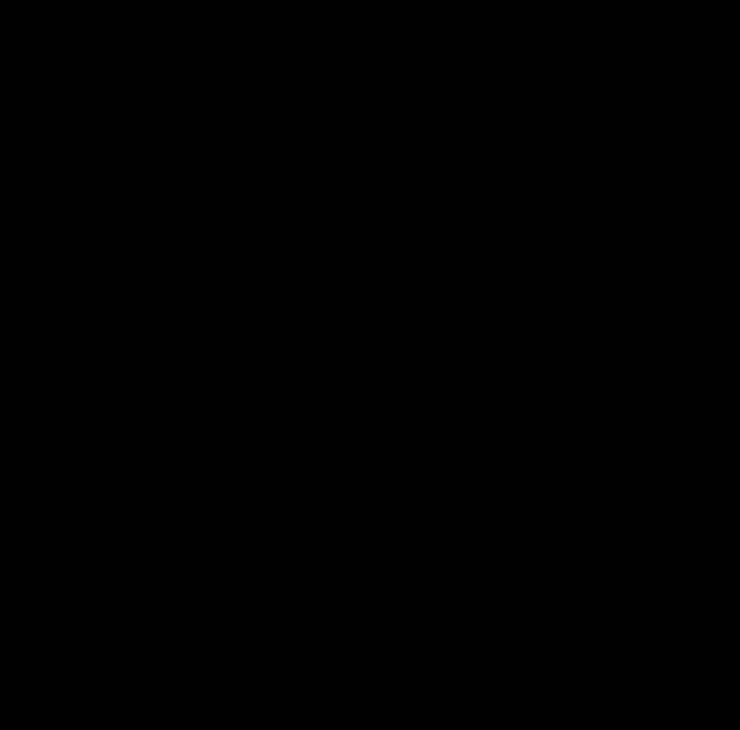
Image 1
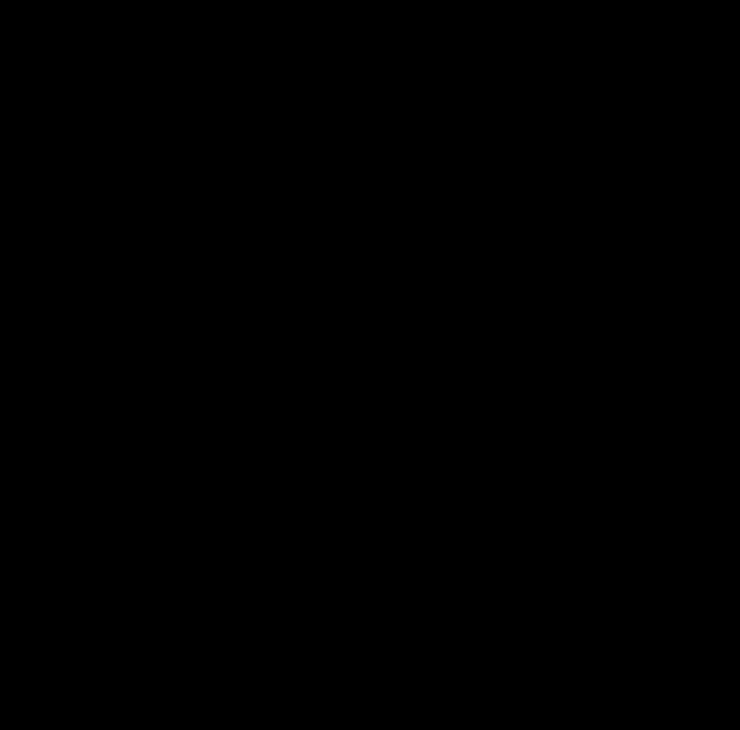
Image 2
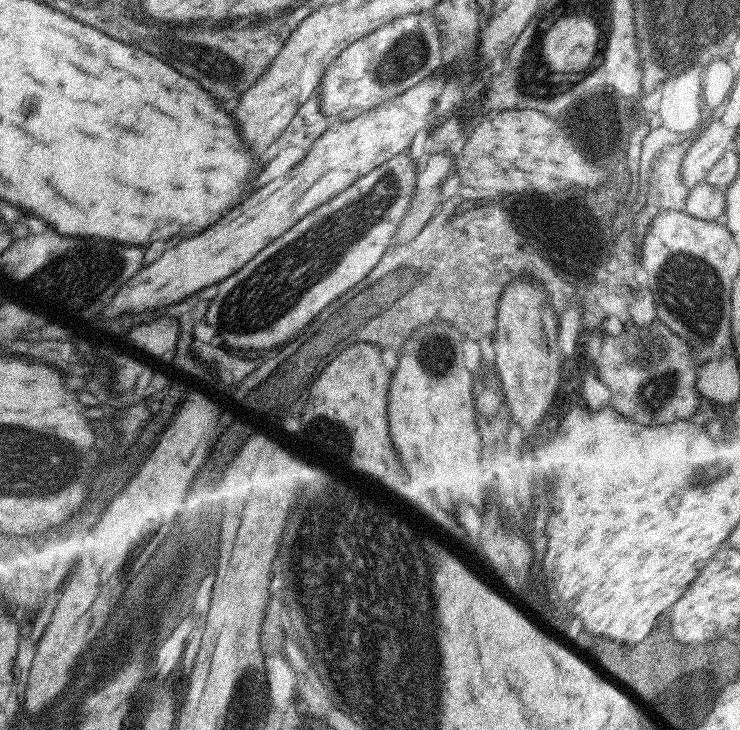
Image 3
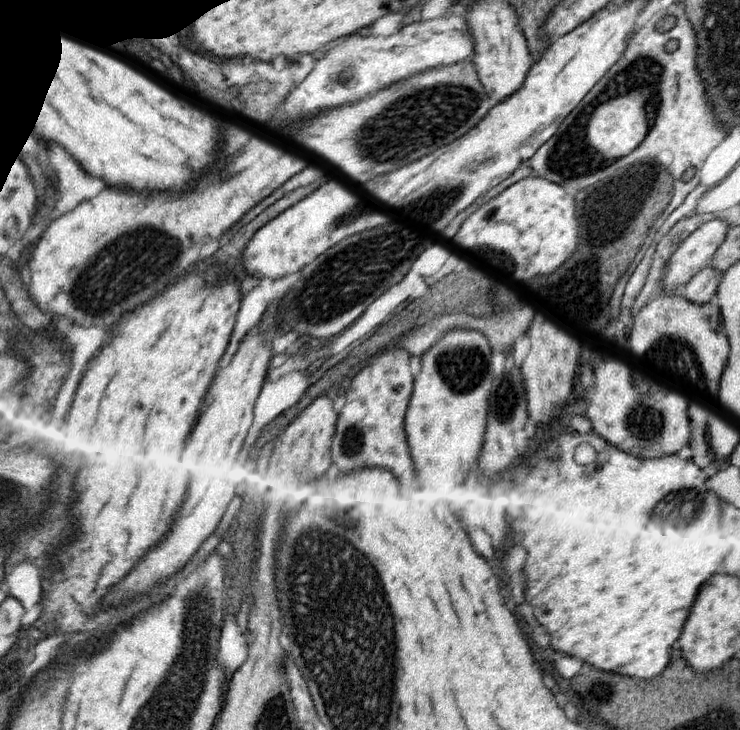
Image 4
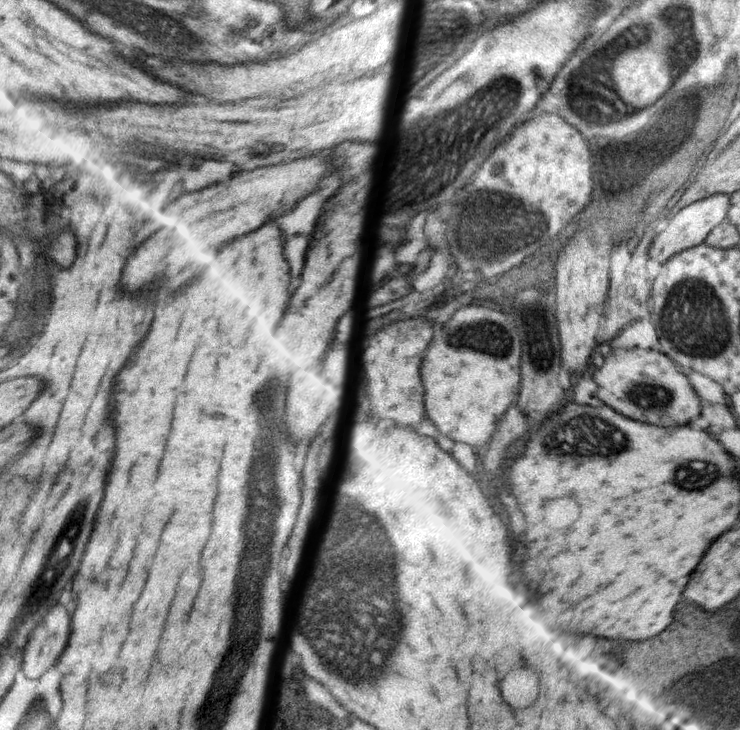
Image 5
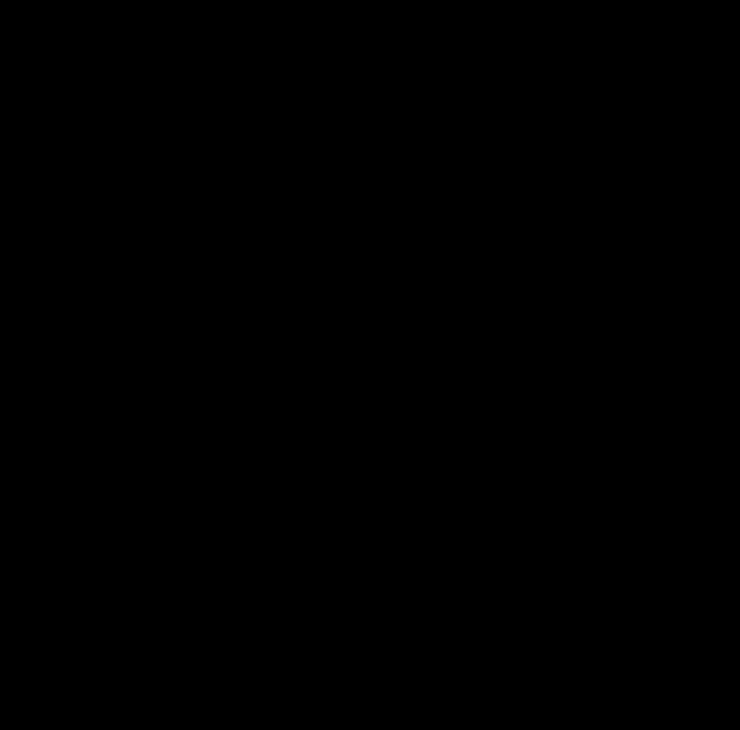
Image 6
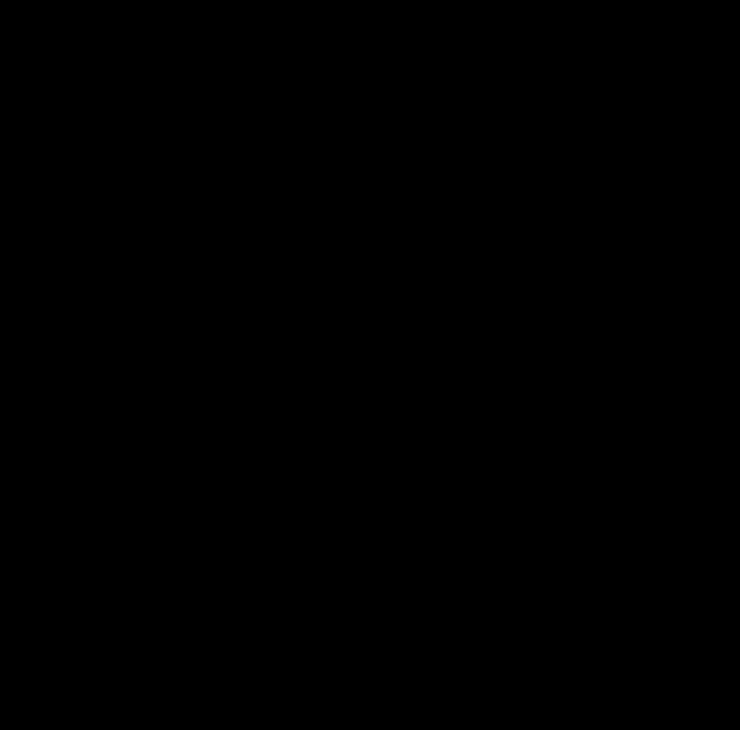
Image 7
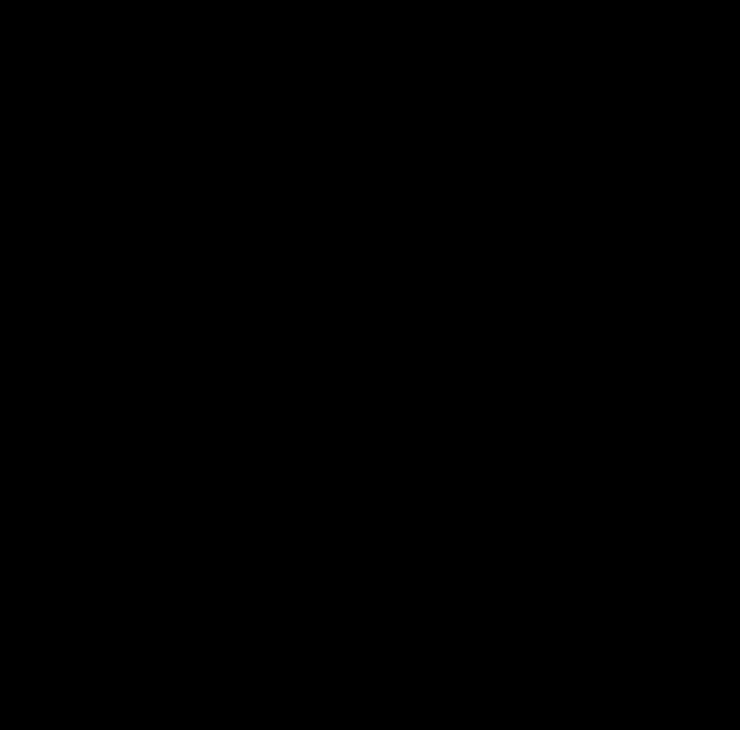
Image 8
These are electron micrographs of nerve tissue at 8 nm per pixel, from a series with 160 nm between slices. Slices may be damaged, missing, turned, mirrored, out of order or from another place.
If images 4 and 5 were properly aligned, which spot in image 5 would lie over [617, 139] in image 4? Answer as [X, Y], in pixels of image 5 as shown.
[646, 91]

